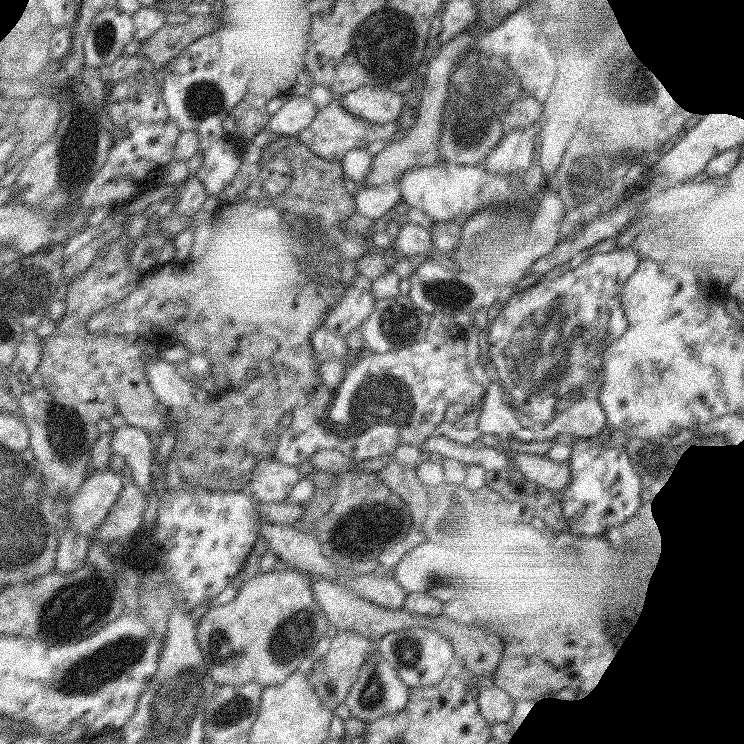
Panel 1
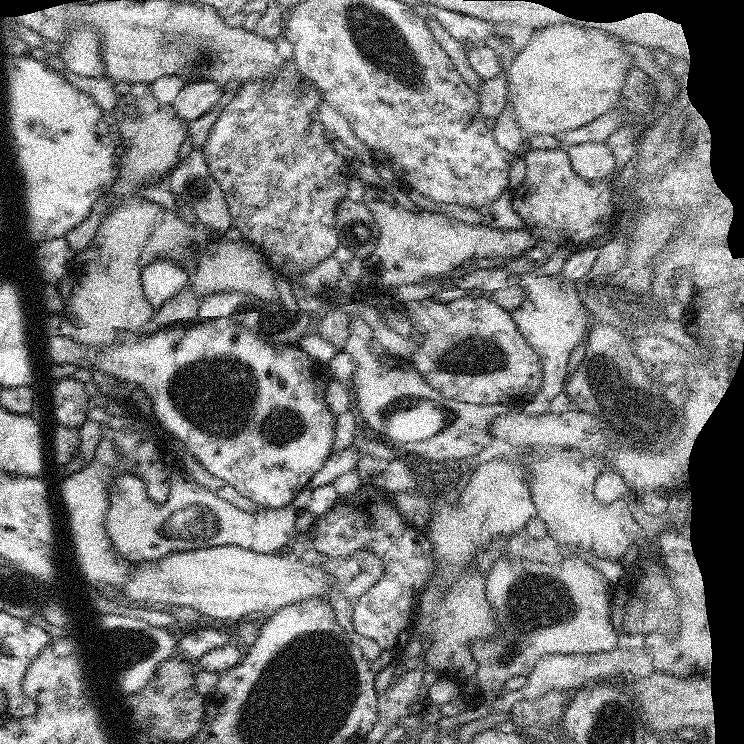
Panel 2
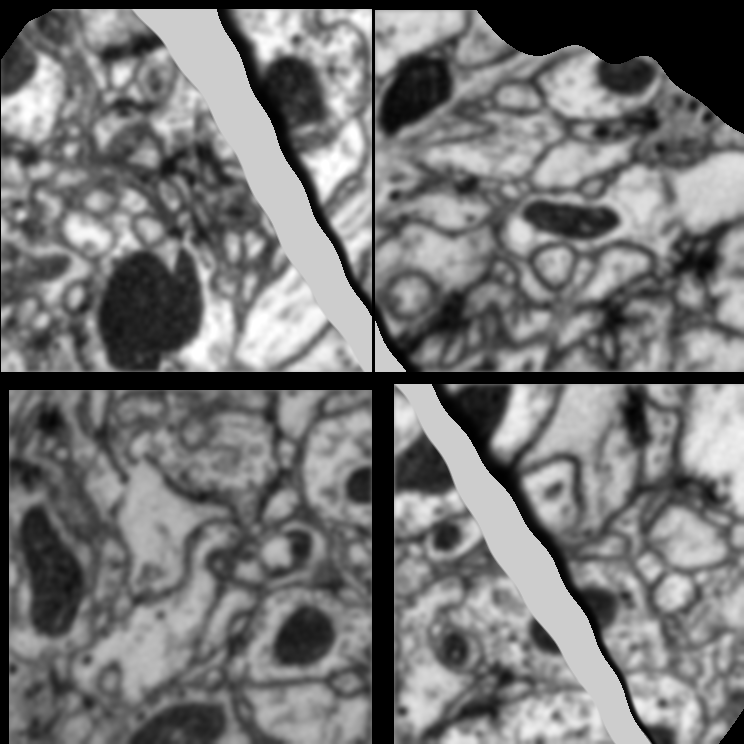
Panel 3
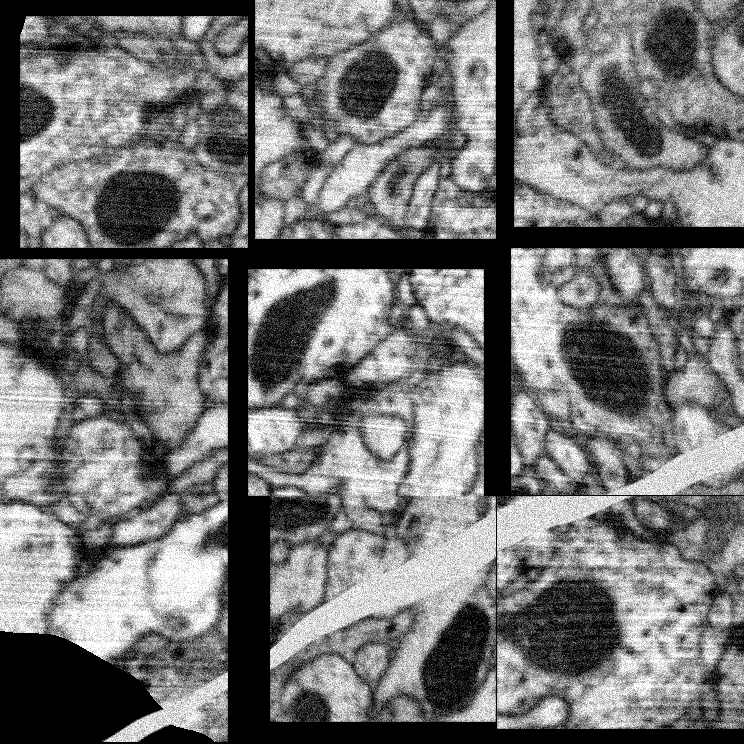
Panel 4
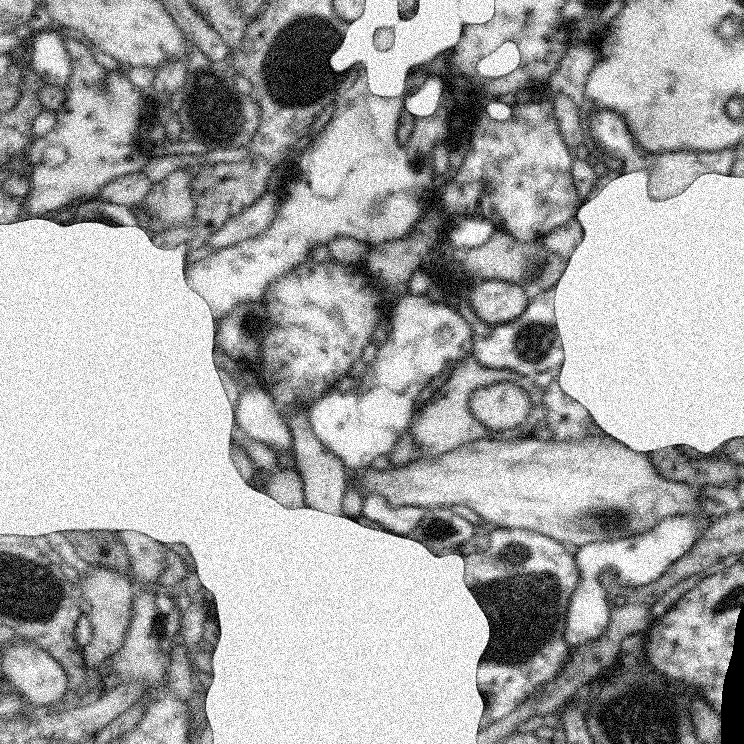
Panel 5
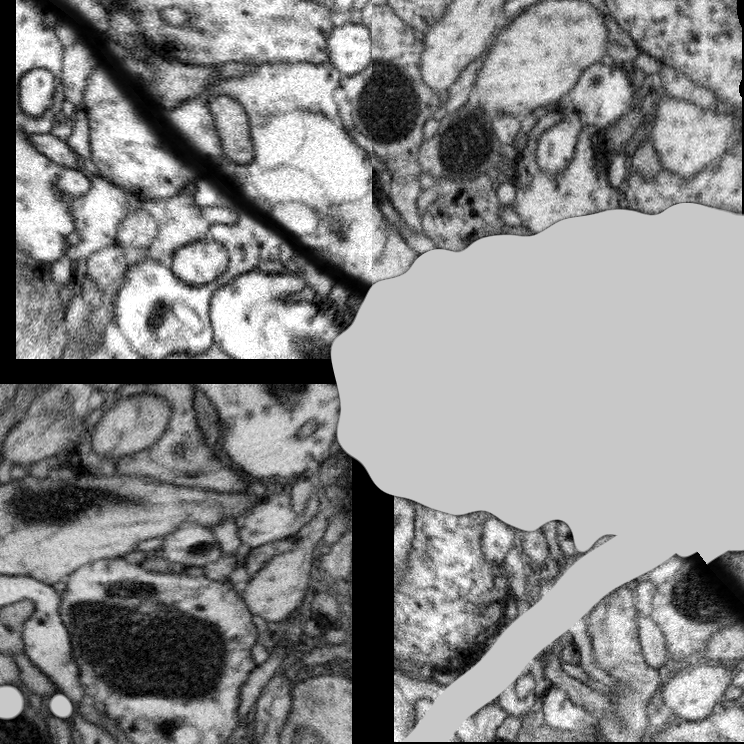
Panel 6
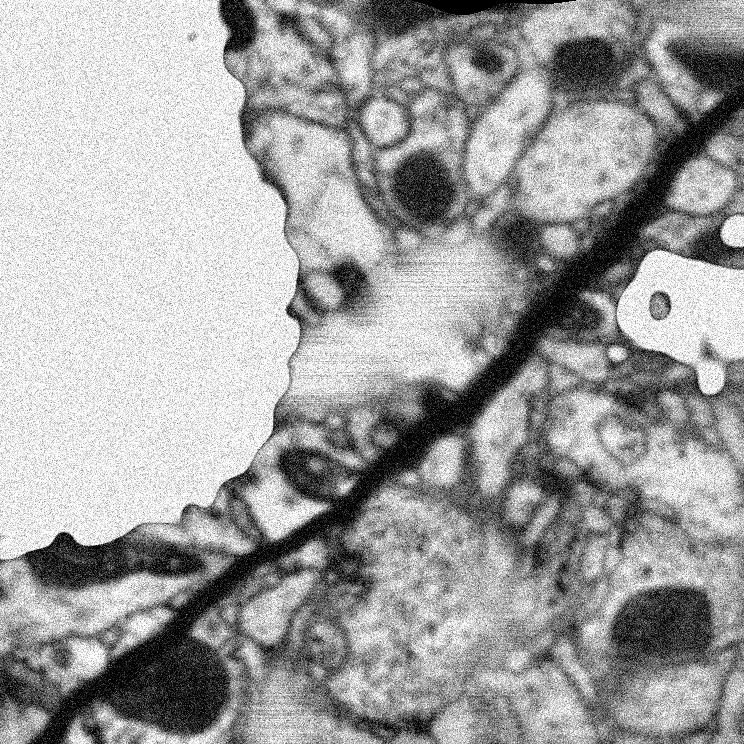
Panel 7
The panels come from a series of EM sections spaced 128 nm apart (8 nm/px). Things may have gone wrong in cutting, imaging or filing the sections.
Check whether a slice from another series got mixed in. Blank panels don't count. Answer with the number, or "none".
1

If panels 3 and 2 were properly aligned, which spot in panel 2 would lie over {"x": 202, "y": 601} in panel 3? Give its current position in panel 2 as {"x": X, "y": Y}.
{"x": 503, "y": 453}

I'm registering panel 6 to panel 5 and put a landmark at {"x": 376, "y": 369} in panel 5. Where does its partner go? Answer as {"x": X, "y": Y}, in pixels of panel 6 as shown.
{"x": 316, "y": 342}

